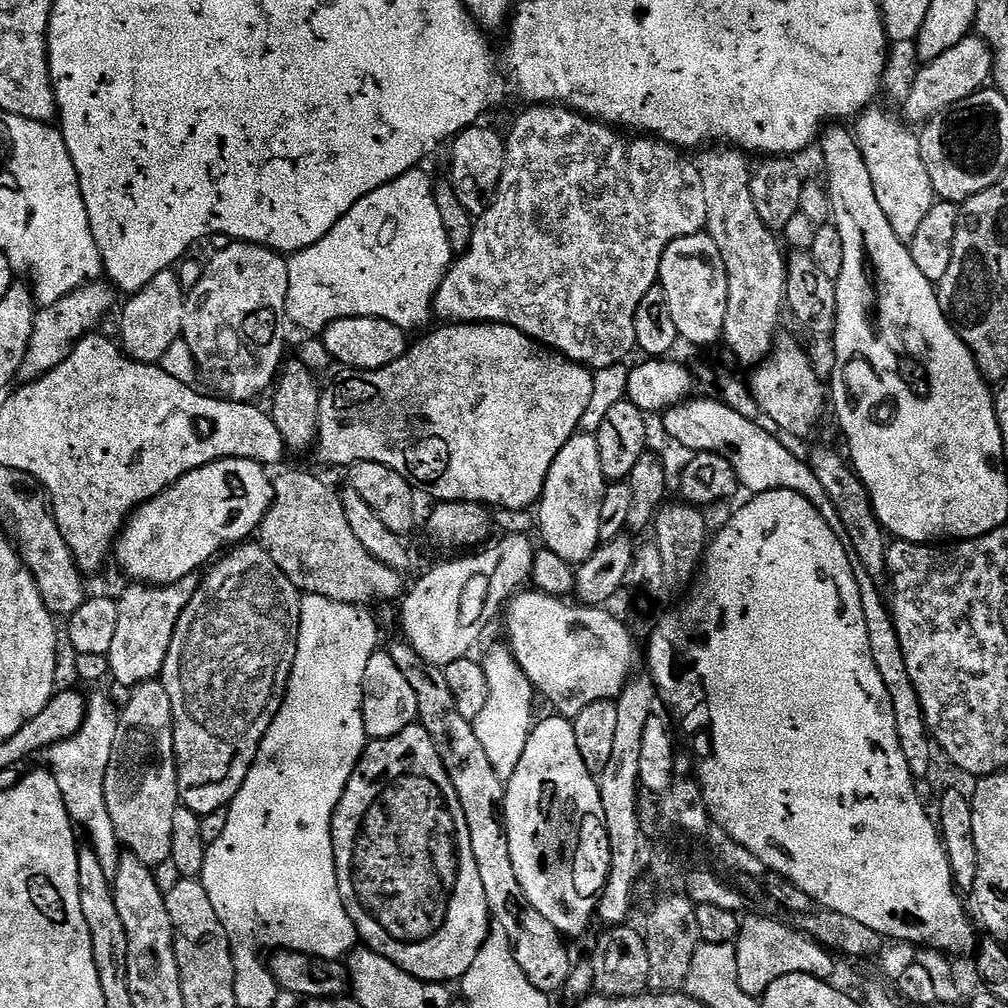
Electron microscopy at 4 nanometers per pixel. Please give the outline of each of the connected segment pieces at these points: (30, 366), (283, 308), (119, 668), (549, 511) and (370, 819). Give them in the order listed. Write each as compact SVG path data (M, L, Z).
M89 282L69 296L47 305L36 317L36 334L24 359L24 365L20 367L20 376L28 382L40 379L45 372L54 370L54 366L61 364L80 339L95 333L99 329L96 327L103 322L104 315L112 308L111 291L113 289L107 283Z
M236 242L228 250L222 250L212 256L212 261L207 261L204 276L188 293L184 302L184 334L182 340L189 344L192 355L196 359L196 367L199 375L208 379L225 400L239 400L241 402L252 402L264 391L271 389L278 379L278 373L285 363L284 357L284 332L280 329L280 323L285 323L288 310L288 287L290 286L290 274L288 273L288 260L281 253L272 248L264 248L260 244L245 244Z
M188 576L176 584L159 586L134 582L127 586L117 601L118 629L107 658L111 663L111 677L115 683L133 688L161 677L176 627L186 606L196 594L198 580L196 576Z
M577 434L562 446L554 466L550 466L548 480L544 483L544 493L540 495L540 526L546 534L547 551L558 554L573 566L579 566L596 553L602 541L602 498L606 487L606 477L602 470L600 441L592 434Z
M423 723L411 724L406 730L390 738L372 740L365 747L360 761L356 763L356 768L348 779L348 785L338 802L336 813L332 816L332 845L336 855L340 893L352 920L358 927L359 939L372 951L390 958L390 962L394 962L414 978L428 980L431 984L443 984L453 982L452 980L463 981L470 966L474 966L474 958L478 958L478 950L482 950L486 942L494 924L494 917L488 907L486 890L482 888L482 874L478 874L478 862L474 862L474 850L470 846L470 826L466 826L466 814L462 810L462 802L450 782L448 771L440 757L440 750Z

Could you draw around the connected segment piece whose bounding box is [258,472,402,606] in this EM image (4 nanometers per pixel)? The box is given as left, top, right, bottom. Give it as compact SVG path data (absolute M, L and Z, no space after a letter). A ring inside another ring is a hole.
M284 472L280 477L275 477L272 504L264 516L264 521L260 523L258 536L261 536L259 539L263 547L272 553L273 558L295 582L301 593L325 596L338 602L361 606L367 605L367 600L392 600L396 595L401 595L401 573L381 560L374 559L366 546L362 546L362 542L354 538L354 530L350 530L341 493L336 493L326 481L319 480L308 472Z

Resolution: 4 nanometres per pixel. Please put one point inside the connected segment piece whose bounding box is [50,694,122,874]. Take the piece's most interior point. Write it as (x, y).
(80, 764)

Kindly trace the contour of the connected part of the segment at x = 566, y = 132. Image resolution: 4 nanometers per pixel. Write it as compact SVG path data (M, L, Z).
M532 106L521 114L516 125L512 128L512 133L507 133L506 143L508 146L508 166L504 170L504 177L500 183L500 190L496 193L496 199L489 203L488 207L483 212L479 213L478 219L475 221L472 230L472 242L465 252L459 253L458 259L453 263L444 280L440 284L440 289L436 291L434 301L434 312L438 317L441 316L441 321L457 324L509 324L514 326L522 334L526 334L531 340L536 341L541 346L547 346L560 353L561 356L567 357L568 360L574 361L576 364L583 364L589 370L601 370L606 368L615 368L625 363L624 359L633 351L637 351L636 343L636 312L642 306L642 302L647 296L653 295L654 289L657 287L660 279L660 263L666 254L666 250L675 240L681 240L687 236L701 235L707 229L710 219L710 188L704 185L704 176L687 160L687 155L681 154L677 149L661 142L656 138L632 138L636 140L623 140L615 127L609 126L603 122L587 119L580 115L579 112L573 112L567 107L560 106L555 110L549 110L544 106Z

